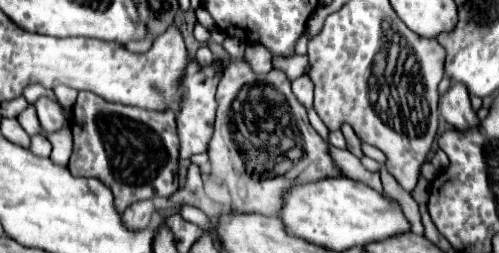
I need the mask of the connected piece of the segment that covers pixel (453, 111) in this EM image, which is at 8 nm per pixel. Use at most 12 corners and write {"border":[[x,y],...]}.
{"border":[[464,84],[440,96],[440,112],[456,130],[480,124]]}

